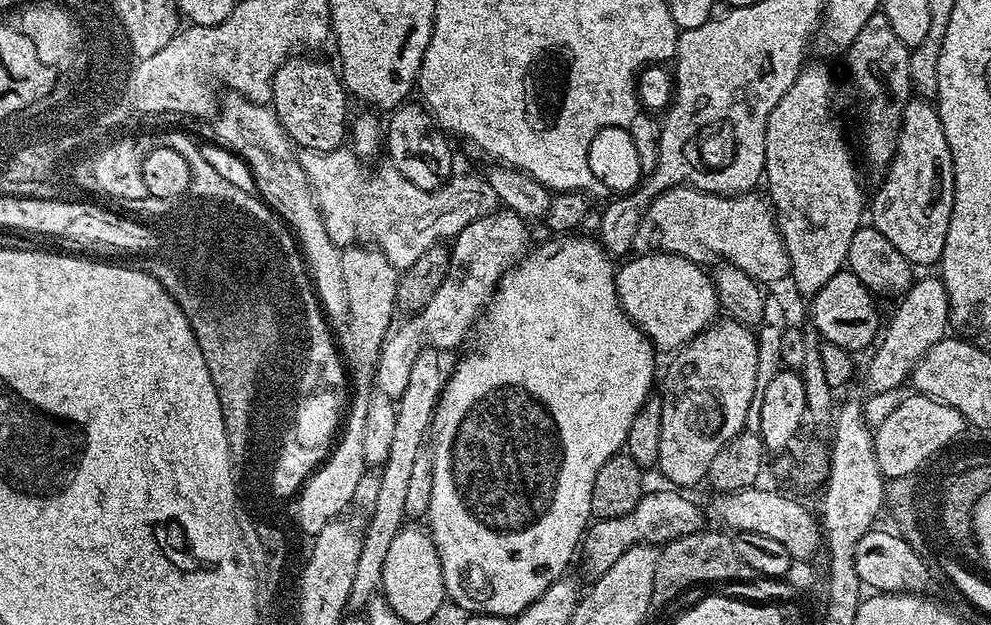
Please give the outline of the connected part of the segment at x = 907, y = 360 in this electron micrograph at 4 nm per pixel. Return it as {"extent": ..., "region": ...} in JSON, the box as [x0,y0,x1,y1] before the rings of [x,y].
{"extent":[868,275,950,392],"region":[[[939,275],[924,276],[915,281],[907,292],[899,297],[896,309],[892,312],[892,317],[887,317],[886,323],[882,328],[882,335],[879,337],[878,343],[875,345],[874,351],[871,353],[872,361],[868,364],[868,388],[872,392],[892,392],[895,388],[900,388],[903,384],[909,383],[914,366],[926,354],[926,350],[930,350],[930,346],[934,346],[939,340],[945,339],[950,332],[950,302],[944,281]]]}

